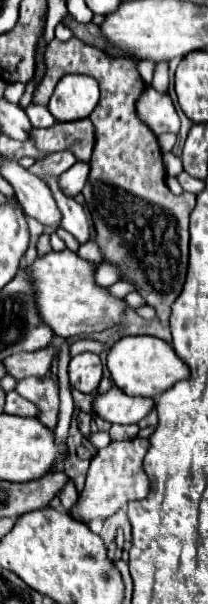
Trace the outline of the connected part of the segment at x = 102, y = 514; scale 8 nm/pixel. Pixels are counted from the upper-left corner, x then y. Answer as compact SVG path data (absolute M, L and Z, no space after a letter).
M132 438L122 442L110 442L106 448L98 450L98 454L92 458L88 476L86 476L86 488L82 490L78 504L72 508L72 514L88 522L92 518L108 518L120 508L124 508L132 500L142 500L150 492L150 480L142 468L144 454L150 448L148 438Z

